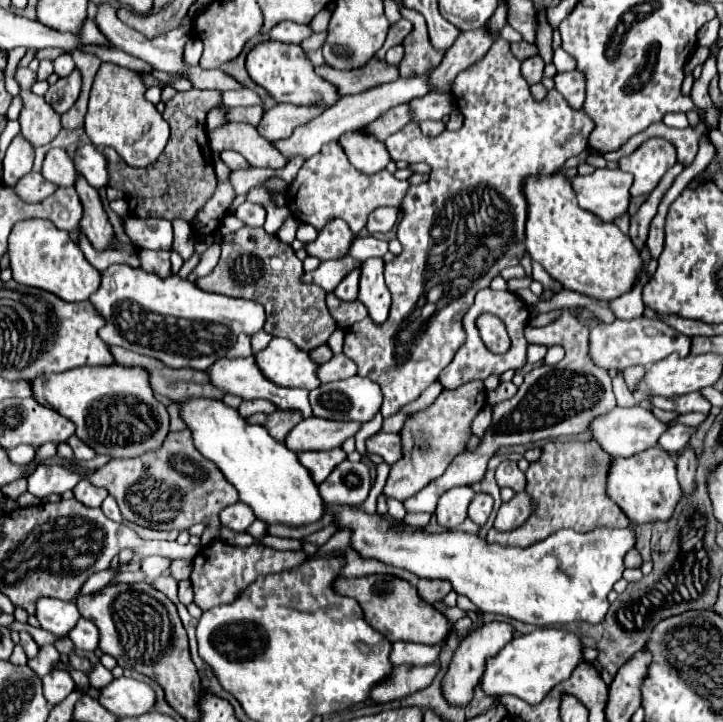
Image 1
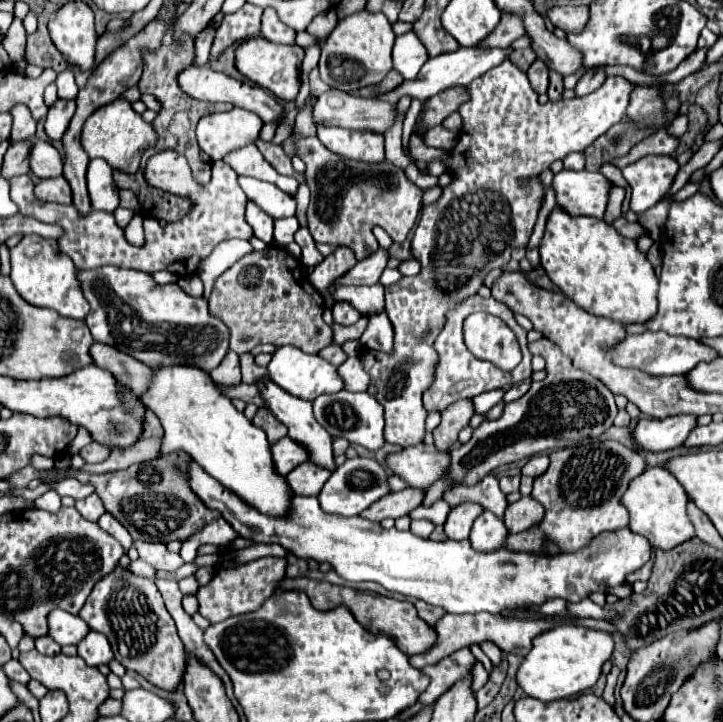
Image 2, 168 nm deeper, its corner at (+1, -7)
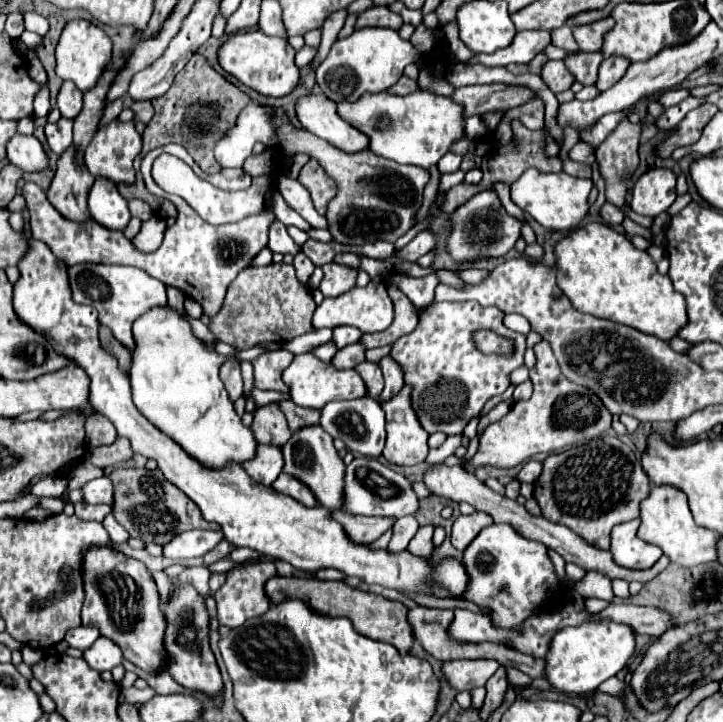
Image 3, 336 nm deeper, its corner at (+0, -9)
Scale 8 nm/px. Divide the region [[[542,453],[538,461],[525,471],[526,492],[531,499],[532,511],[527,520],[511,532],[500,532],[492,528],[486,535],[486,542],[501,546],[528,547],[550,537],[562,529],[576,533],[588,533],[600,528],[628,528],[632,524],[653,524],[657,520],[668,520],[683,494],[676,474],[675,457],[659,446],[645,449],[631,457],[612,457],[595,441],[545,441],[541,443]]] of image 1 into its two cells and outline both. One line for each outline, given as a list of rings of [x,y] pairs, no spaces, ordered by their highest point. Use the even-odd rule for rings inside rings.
[[[549,440],[541,443],[541,448],[538,461],[531,463],[525,471],[526,492],[532,504],[530,517],[511,532],[490,529],[486,542],[528,547],[562,529],[588,533],[600,528],[628,528],[631,524],[629,517],[605,492],[605,480],[612,458],[609,453],[592,440],[565,443]]]
[[[655,446],[643,450],[642,453],[631,455],[631,457],[612,457],[605,480],[605,492],[611,501],[619,505],[621,511],[629,517],[632,524],[639,526],[649,522],[653,524],[657,520],[668,520],[680,501],[680,495],[683,494],[676,474],[674,455],[667,453],[659,446]]]

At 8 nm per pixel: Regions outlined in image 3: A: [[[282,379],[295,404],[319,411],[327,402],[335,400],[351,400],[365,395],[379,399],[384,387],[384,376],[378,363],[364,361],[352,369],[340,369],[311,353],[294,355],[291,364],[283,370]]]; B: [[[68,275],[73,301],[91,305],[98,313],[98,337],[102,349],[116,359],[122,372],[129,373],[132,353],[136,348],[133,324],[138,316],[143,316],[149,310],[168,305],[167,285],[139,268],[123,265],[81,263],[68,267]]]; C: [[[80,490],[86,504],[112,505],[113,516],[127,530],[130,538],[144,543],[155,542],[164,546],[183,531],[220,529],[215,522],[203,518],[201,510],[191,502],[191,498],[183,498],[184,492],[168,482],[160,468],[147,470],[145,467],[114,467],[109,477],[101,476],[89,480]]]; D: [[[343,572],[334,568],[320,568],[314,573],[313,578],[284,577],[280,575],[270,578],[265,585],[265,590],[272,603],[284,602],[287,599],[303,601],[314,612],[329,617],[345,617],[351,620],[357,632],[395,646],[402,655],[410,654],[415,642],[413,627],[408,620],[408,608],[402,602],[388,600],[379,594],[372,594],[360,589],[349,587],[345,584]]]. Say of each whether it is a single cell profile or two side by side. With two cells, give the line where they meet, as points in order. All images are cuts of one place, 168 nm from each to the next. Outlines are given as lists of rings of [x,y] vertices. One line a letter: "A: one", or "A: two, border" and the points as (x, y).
A: two, border (352, 368), (362, 380), (366, 394)
B: two, border (100, 326), (105, 326), (131, 353)
C: two, border (109, 477), (112, 490), (112, 504)
D: two, border (314, 577), (328, 579), (342, 581)

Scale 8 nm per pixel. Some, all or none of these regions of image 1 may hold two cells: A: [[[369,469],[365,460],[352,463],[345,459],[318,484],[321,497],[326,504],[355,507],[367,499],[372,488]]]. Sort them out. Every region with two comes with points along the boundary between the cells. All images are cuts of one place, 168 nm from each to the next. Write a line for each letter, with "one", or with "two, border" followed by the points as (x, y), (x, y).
A: one

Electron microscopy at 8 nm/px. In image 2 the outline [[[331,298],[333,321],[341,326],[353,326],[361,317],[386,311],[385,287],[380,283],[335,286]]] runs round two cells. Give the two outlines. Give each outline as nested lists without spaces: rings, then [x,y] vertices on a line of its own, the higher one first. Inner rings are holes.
[[[380,283],[372,285],[339,285],[331,291],[331,304],[350,304],[361,317],[377,315],[386,311],[385,287]]]
[[[339,303],[330,306],[335,324],[341,326],[353,326],[361,318],[352,305],[346,303]]]

